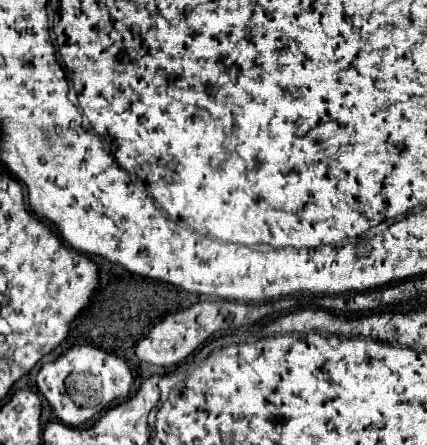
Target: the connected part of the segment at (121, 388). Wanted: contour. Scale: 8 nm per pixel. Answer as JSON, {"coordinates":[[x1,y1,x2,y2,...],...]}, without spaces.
{"coordinates":[[74,345,54,363,46,363,40,369,36,385,38,391,48,399,52,413,60,423,70,427,80,427,96,413,106,411,114,401,122,401,128,397,132,385,132,373,128,365,112,353,106,353,92,345]]}

